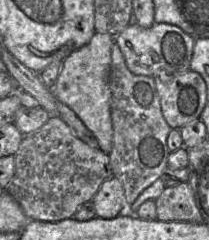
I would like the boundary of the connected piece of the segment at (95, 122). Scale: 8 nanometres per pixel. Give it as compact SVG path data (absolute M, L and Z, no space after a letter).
M96 32L88 44L75 50L63 60L56 84L52 89L55 98L76 113L84 125L96 136L99 148L108 155L113 147L109 74L114 42L114 37L109 34Z

